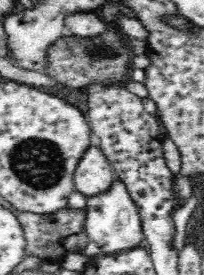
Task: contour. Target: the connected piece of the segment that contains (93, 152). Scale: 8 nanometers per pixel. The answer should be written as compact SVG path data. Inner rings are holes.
M96 142L92 143L79 158L79 164L75 168L75 188L87 197L93 196L110 187L113 171L106 154L97 146Z

